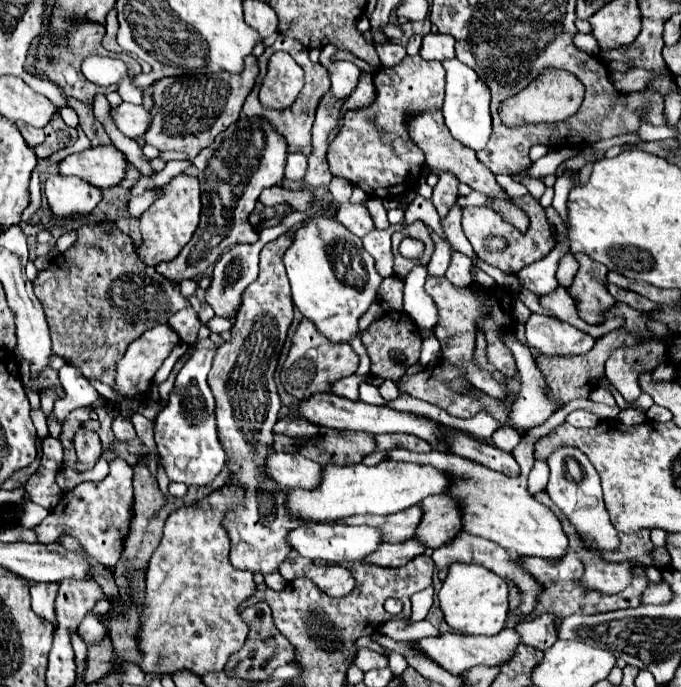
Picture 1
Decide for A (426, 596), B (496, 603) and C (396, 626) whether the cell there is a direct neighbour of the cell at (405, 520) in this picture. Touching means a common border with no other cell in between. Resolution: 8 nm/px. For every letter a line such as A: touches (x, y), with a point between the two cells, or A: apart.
A: apart
B: apart
C: apart

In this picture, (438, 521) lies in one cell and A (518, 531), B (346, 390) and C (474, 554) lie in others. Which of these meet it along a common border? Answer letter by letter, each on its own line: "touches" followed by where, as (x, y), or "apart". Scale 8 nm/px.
A: touches (458, 507)
B: apart
C: touches (447, 541)

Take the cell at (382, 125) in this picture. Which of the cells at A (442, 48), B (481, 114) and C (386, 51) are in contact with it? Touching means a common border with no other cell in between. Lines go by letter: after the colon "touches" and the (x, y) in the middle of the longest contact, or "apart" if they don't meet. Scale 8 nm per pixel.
A: touches (428, 60)
B: touches (445, 84)
C: touches (395, 64)

